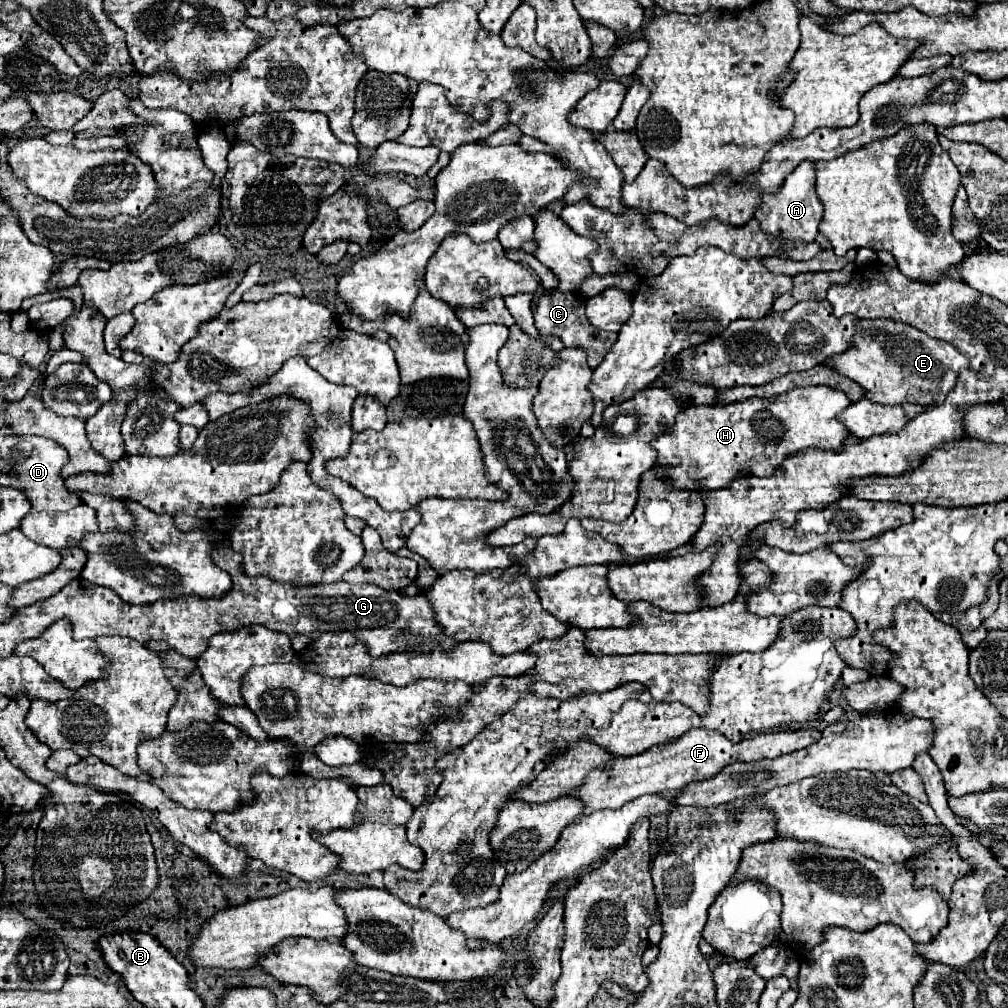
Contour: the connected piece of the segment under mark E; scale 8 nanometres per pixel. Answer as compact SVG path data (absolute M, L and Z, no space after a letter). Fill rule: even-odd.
M887 318L859 320L853 336L853 346L841 356L833 356L825 362L841 376L851 378L865 390L865 398L879 404L921 404L929 406L935 396L943 394L943 380L949 372L969 368L969 358L961 354L953 344L927 336L925 332ZM933 388L935 392L929 392Z

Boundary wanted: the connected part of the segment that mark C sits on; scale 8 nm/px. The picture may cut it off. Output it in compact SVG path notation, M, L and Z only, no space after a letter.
M551 290L551 292L543 292L533 308L533 318L535 318L535 328L539 332L539 336L557 336L565 348L581 348L587 352L587 364L591 370L595 370L605 354L613 348L617 334L613 332L605 332L599 328L593 328L585 316L585 304L583 300L579 300L581 296L573 294L573 292L559 292L559 290Z

